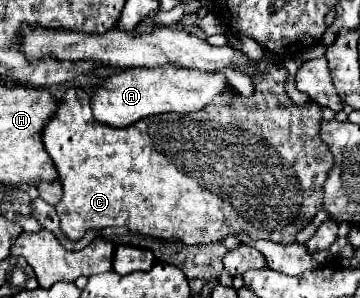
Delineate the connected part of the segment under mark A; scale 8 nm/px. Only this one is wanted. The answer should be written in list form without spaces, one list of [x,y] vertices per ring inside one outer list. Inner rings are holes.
[[[136,67],[124,69],[124,73],[112,75],[104,81],[102,87],[92,95],[94,117],[112,127],[128,127],[138,119],[160,113],[196,113],[202,107],[210,105],[216,95],[224,95],[230,89],[230,83],[222,73],[204,73],[192,69],[176,69],[176,67]]]

